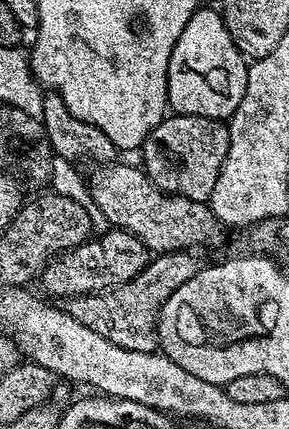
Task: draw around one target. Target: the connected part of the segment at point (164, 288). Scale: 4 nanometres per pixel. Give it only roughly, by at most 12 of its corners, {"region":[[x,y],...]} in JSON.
{"region":[[158,253],[131,281],[70,297],[69,315],[131,352],[158,349],[167,296],[199,269]]}

